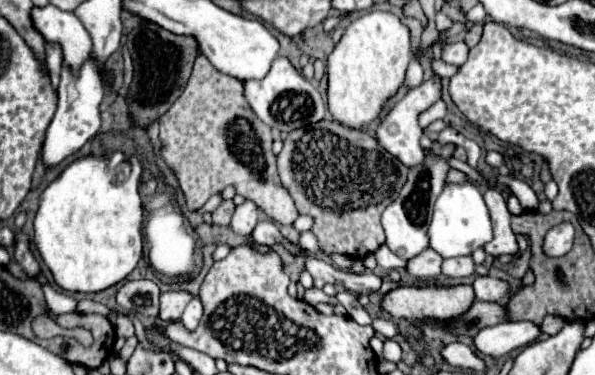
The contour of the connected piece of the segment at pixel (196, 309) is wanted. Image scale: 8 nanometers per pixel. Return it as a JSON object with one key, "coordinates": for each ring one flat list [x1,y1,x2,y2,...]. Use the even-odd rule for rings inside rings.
{"coordinates":[[194,297,194,299,188,303,188,307,184,309,184,313,182,313,182,323,184,323,188,329,196,329,200,317,202,317,202,303,200,303,198,297]]}

